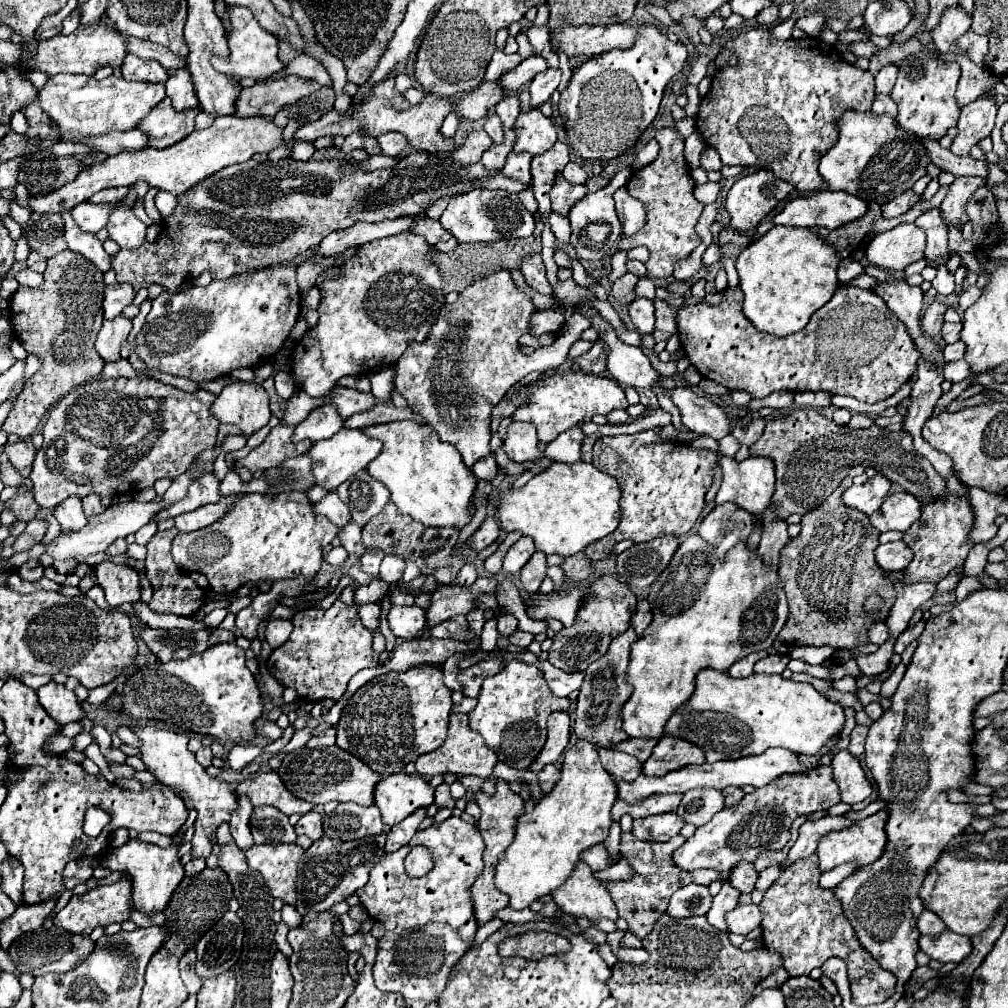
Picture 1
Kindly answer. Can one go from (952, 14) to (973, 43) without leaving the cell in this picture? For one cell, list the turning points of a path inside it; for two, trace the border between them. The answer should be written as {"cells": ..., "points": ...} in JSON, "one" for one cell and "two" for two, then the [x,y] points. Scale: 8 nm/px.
{"cells":"two","points":[[968,55],[967,51],[962,51],[962,48],[958,47],[957,40],[961,36],[963,36],[963,34],[966,34],[970,29]]}

